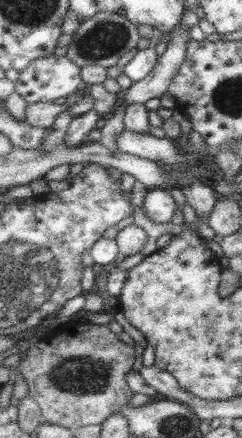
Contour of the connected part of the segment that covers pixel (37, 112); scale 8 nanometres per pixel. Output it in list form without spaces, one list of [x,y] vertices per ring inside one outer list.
[[[80,87],[77,91],[68,95],[65,98],[65,102],[61,105],[53,102],[27,103],[24,110],[25,123],[34,127],[50,129],[59,113],[62,113],[64,109],[67,109],[67,107],[86,94],[88,94],[88,89]]]

